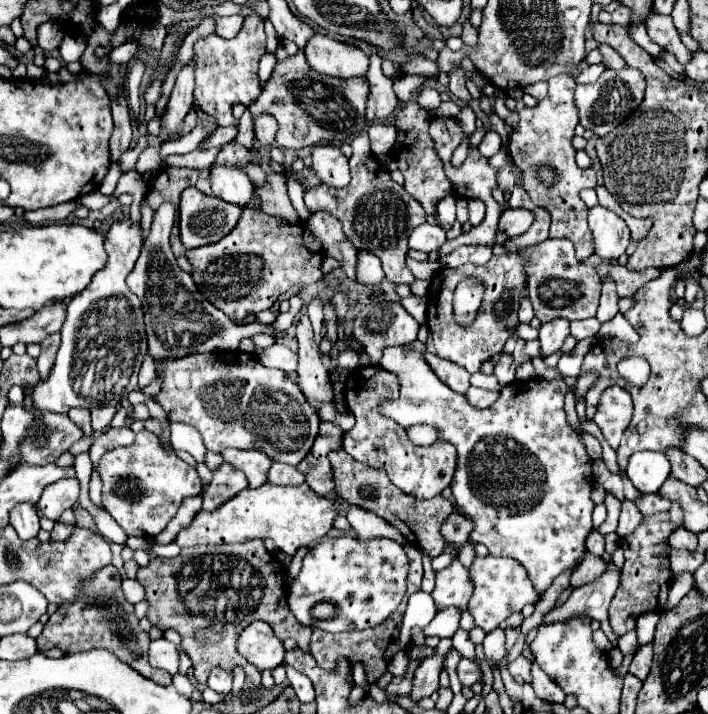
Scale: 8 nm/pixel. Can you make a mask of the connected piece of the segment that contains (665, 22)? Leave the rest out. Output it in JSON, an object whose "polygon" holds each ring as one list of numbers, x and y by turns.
{"polygon":[[653,9,649,13,649,17,645,19,645,25,647,25,647,35,651,41,655,41,657,45,661,45,673,53,682,65,688,63,691,59,691,52,681,43,679,33,669,15,661,15]]}

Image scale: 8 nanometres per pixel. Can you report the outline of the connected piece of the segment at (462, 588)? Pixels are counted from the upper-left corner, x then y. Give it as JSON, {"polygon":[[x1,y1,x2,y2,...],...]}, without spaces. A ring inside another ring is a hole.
{"polygon":[[455,559,447,569,437,573,435,589,431,595,439,609,459,607,465,611,469,595,473,595,473,583,469,579,467,569]]}

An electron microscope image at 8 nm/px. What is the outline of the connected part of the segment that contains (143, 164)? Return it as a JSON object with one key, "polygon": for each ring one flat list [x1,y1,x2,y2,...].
{"polygon":[[149,135,149,147,139,155,139,161,135,165,135,169,139,173,151,173,151,171,157,171,163,167,163,159,159,155,159,149,161,149,161,141,153,135]]}

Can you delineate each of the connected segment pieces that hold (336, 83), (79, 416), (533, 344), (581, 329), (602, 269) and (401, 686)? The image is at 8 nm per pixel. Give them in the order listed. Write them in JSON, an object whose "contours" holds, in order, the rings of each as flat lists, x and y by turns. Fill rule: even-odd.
{"contours":[[[303,53,285,61,277,61,271,79,263,85,259,99,249,105,253,115,271,113,277,123,277,145,283,149,305,149,319,141,349,141,359,135,365,127,365,103,369,99,369,81,365,77,357,79,337,79,313,71]],[[73,407,73,409,69,409,69,417,85,429,85,435,91,435,93,429,91,429,91,421,89,421,89,409]],[[517,339,515,351,513,351,513,361,515,361,515,367,521,367,523,363,531,361,533,357,541,357,539,341,523,341,523,339]],[[597,317,583,319,583,321,571,321,571,335,577,341,581,341,581,339,587,339,587,337,595,337,599,327,601,327,601,323,599,323]],[[601,263,597,267,597,273,601,279,605,275,611,275,617,283,617,293,619,297,633,297,637,289,641,289,645,283,657,279,661,275,661,269,643,269,643,271,631,271,623,265,605,265]],[[409,661,405,675,395,677,391,681,391,685,385,689,387,695,391,695,391,697,393,695,409,695,411,693,411,687,413,687,413,675,415,675,415,669,417,667,419,667,419,661]]]}

